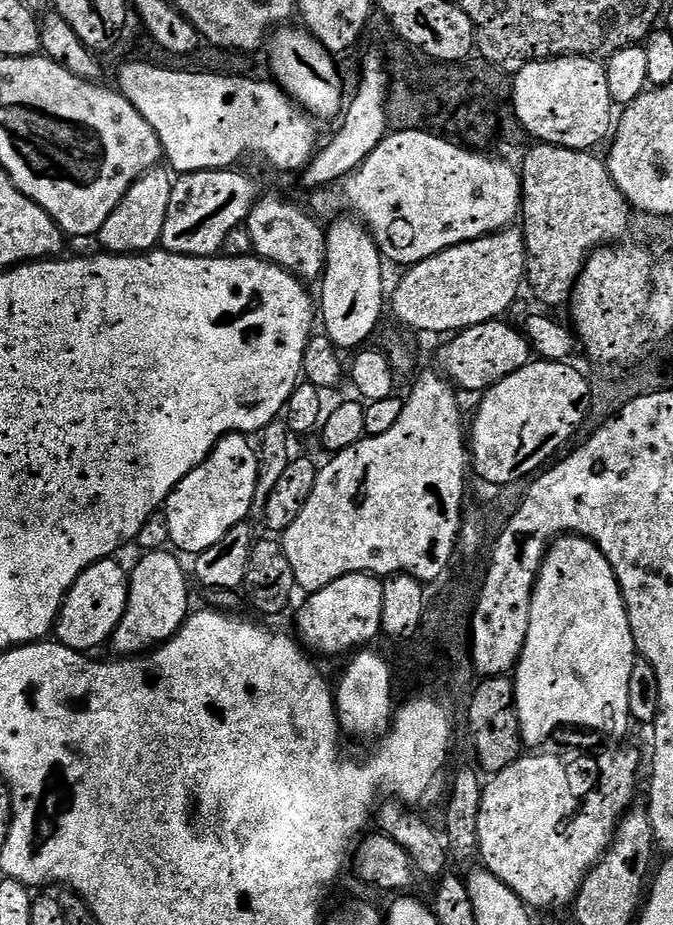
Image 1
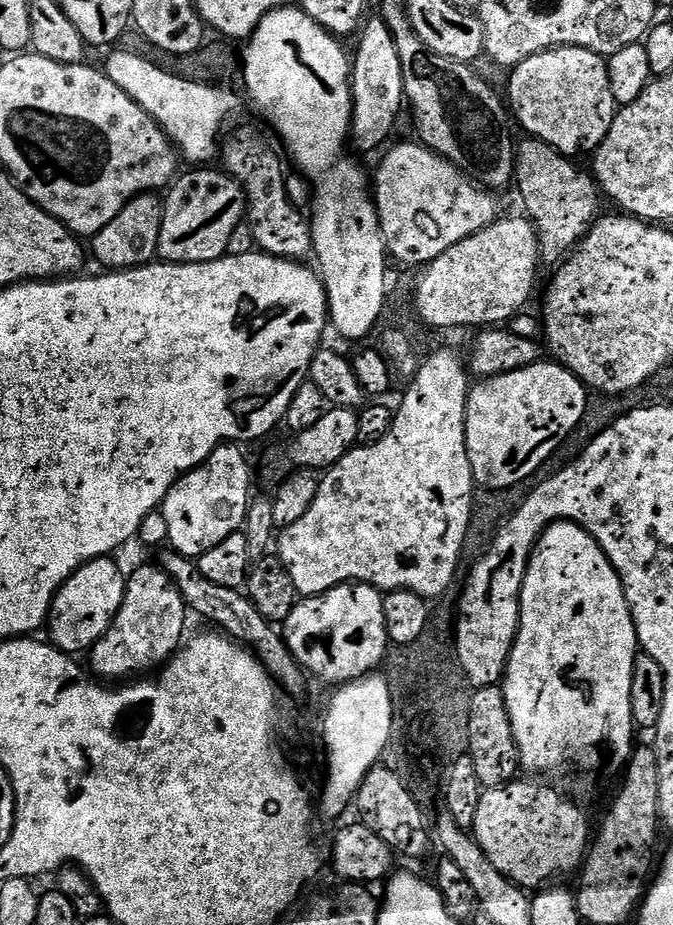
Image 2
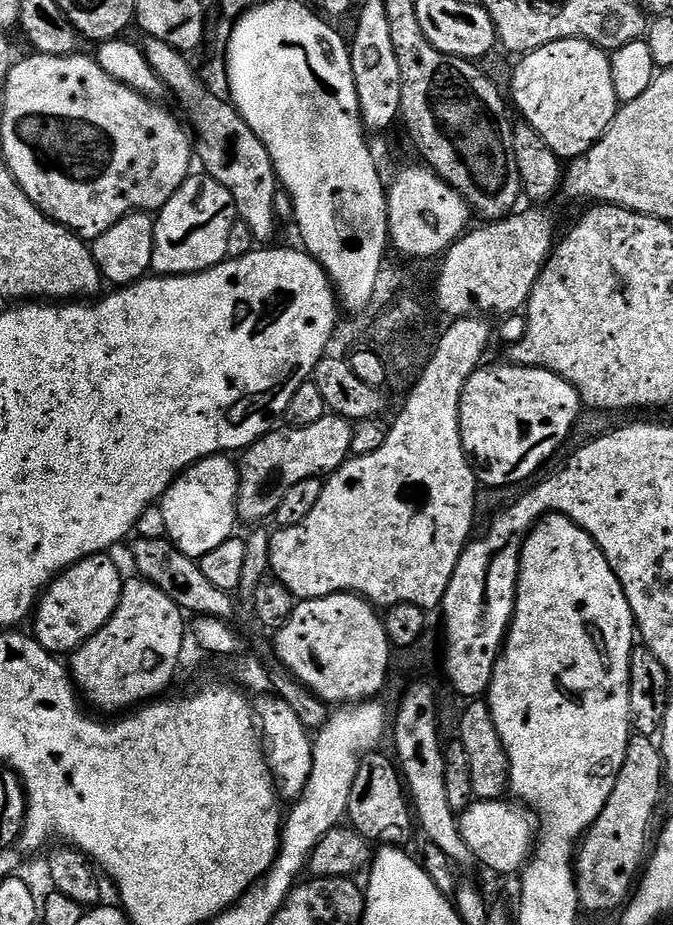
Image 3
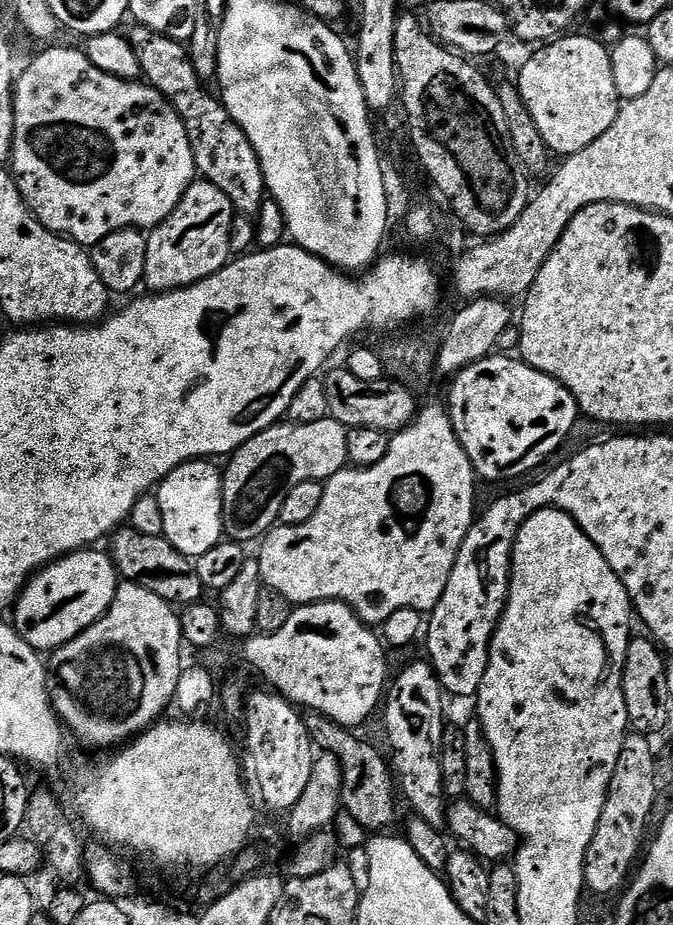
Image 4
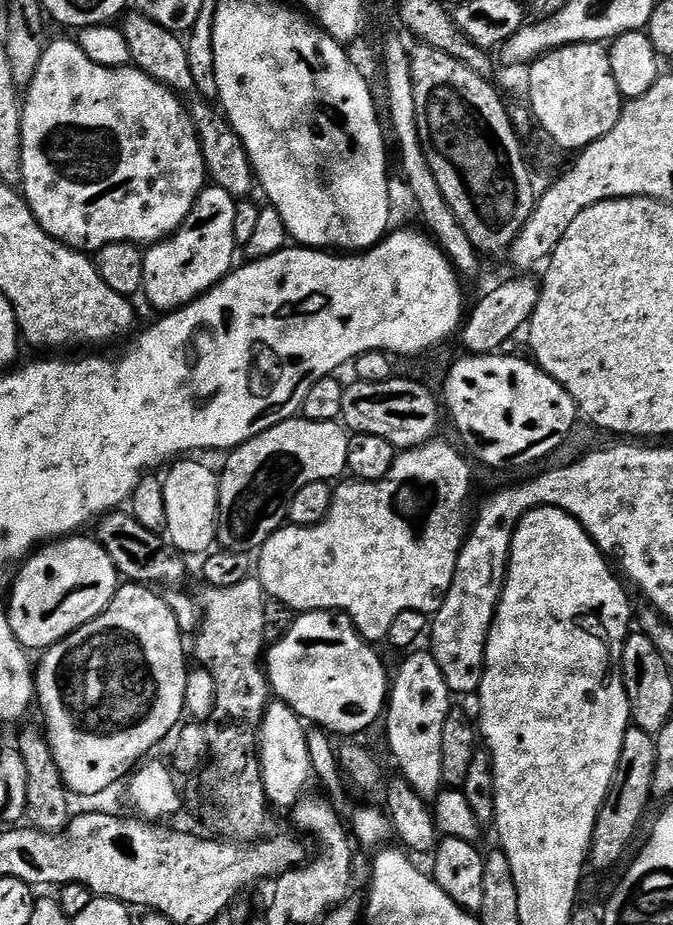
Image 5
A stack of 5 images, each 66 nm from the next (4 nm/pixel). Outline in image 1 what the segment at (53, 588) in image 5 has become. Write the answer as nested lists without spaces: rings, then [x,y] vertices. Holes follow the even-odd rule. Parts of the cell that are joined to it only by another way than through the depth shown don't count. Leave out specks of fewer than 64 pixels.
[[[116,558],[100,560],[89,566],[74,582],[54,625],[54,636],[59,643],[75,652],[88,654],[93,651],[91,648],[96,648],[99,644],[107,645],[111,641],[118,622],[122,622],[128,601],[129,573],[118,561]]]

